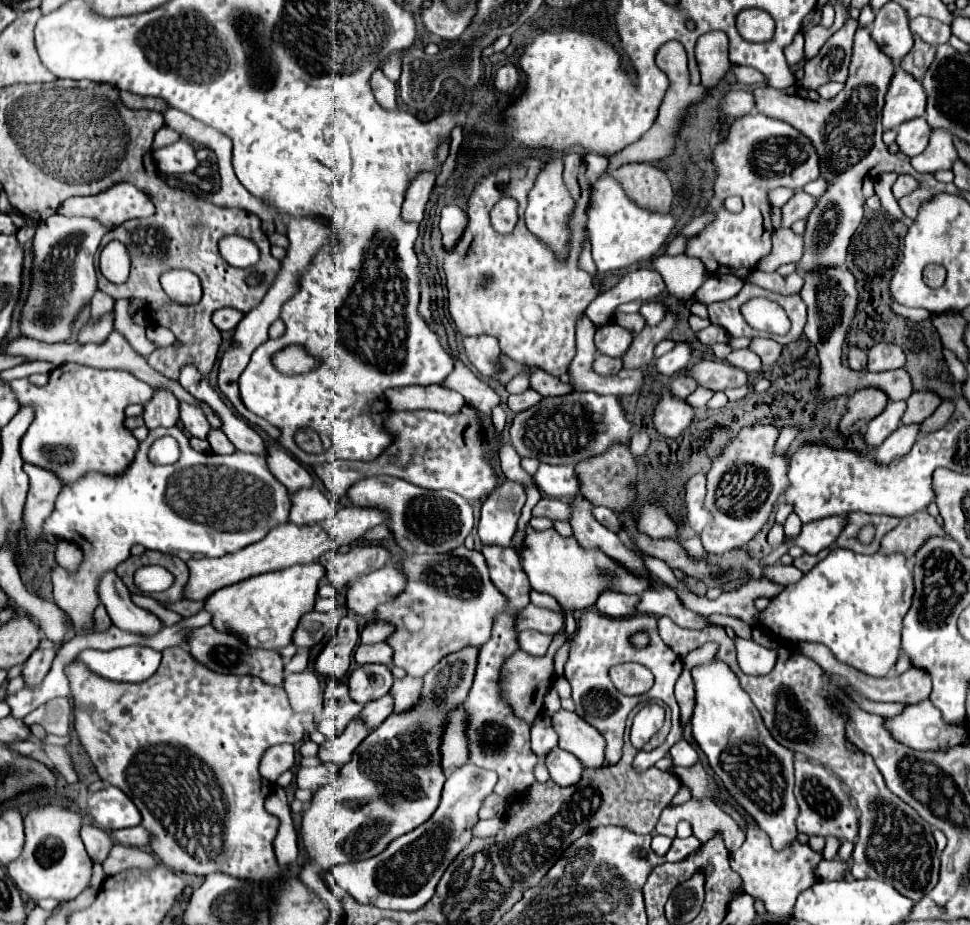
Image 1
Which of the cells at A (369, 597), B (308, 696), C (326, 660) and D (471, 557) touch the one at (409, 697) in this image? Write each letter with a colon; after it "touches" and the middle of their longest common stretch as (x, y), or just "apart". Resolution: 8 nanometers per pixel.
A: apart
B: apart
C: apart
D: touches (414, 676)

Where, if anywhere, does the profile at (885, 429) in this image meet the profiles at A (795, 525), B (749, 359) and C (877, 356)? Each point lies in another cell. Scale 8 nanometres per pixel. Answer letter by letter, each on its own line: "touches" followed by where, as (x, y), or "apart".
A: apart
B: apart
C: apart

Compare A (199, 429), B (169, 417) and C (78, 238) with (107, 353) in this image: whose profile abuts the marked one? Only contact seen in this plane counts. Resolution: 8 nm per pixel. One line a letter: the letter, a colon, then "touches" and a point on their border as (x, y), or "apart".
A: touches (200, 409)
B: touches (170, 393)
C: touches (43, 341)

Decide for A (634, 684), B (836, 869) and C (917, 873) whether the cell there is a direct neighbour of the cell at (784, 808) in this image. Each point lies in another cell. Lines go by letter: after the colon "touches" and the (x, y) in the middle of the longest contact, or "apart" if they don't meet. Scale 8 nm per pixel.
A: apart
B: apart
C: touches (755, 706)

